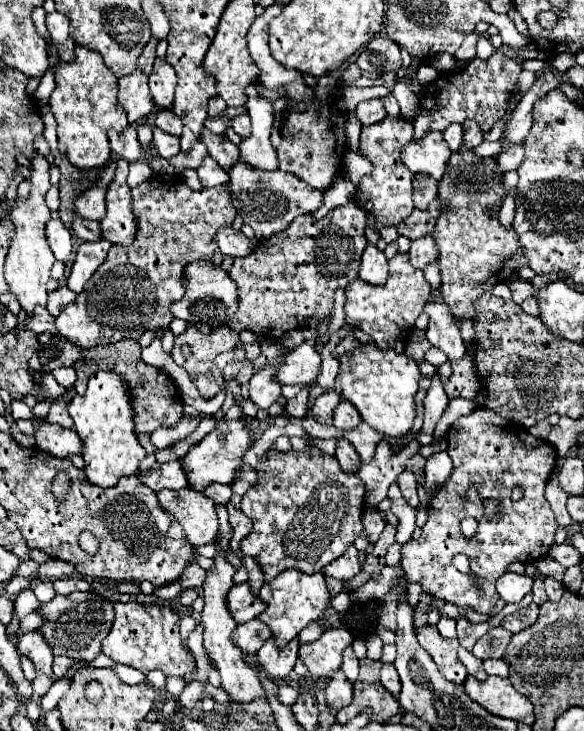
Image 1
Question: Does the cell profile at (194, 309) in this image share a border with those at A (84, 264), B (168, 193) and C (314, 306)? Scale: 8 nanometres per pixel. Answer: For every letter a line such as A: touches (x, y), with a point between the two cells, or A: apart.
A: apart
B: touches (184, 284)
C: touches (238, 296)

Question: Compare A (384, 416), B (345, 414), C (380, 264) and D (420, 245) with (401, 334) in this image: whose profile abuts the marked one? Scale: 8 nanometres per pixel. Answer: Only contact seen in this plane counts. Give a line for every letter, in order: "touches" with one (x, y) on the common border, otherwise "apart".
A: touches (388, 348)
B: apart
C: touches (377, 283)
D: touches (412, 264)

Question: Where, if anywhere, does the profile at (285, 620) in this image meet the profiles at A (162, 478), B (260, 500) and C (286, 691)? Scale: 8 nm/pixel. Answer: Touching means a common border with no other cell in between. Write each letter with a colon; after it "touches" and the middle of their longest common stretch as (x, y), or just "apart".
A: apart
B: touches (297, 570)
C: apart

